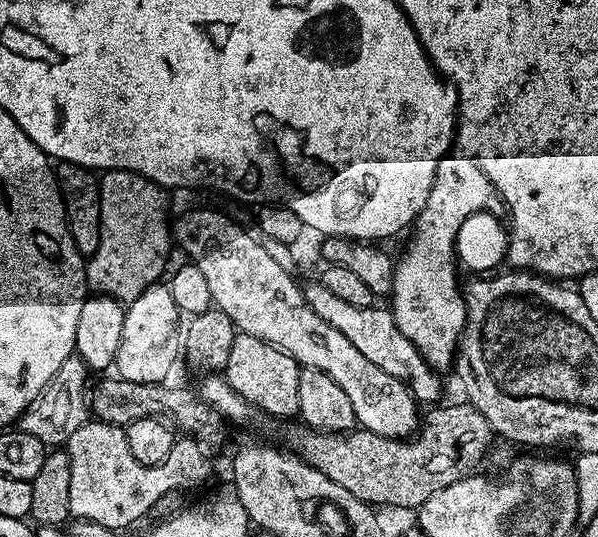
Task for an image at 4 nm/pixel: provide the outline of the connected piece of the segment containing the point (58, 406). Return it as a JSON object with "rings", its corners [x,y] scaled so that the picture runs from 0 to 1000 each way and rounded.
{"rings":[[[122,663],[90,693],[84,715],[52,749],[30,780],[32,799],[50,804],[50,812],[64,812],[77,834],[105,832],[151,782],[151,691],[147,680],[130,663]]]}

